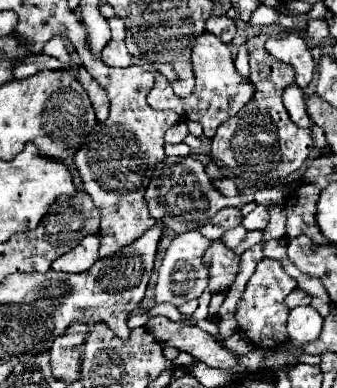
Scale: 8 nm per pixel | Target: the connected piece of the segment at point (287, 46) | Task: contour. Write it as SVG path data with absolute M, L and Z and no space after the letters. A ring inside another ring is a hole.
M298 29L290 31L286 37L282 39L270 39L264 45L268 49L270 55L274 55L280 61L286 61L290 67L294 67L296 73L296 83L300 85L300 89L308 89L308 83L314 75L314 67L316 63L312 61L312 55L302 39L302 33Z

